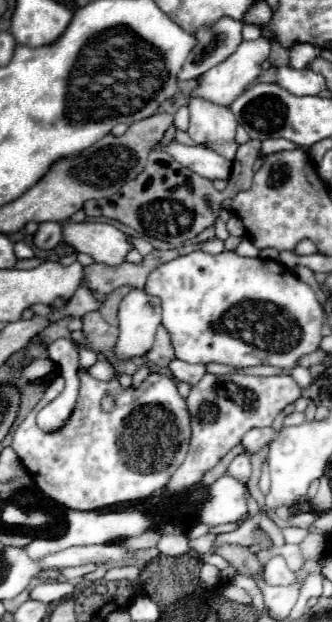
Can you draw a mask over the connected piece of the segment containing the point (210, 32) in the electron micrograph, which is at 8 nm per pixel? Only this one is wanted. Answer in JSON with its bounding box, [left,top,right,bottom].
[178,17,242,81]

